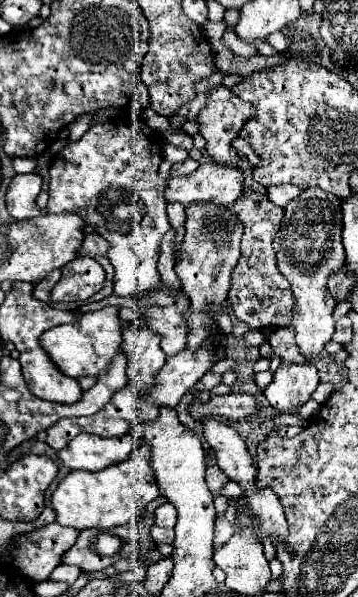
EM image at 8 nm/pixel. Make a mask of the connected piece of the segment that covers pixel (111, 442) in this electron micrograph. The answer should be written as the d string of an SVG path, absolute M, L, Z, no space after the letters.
M77 435L65 449L57 451L57 459L67 469L101 471L111 463L123 461L137 445L139 441L133 435L121 435L117 439Z

